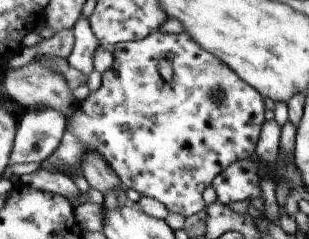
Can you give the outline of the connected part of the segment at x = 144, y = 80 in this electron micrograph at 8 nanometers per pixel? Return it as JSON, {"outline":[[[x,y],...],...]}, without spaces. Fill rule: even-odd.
{"outline":[[[156,31],[150,34],[146,39],[134,40],[127,43],[116,44],[111,47],[114,54],[114,65],[101,74],[102,82],[100,87],[89,92],[87,98],[78,103],[75,112],[68,119],[66,133],[64,134],[62,143],[58,149],[52,153],[47,161],[55,166],[56,170],[68,174],[69,172],[82,172],[83,160],[85,154],[89,152],[98,152],[110,164],[110,167],[116,171],[123,181],[124,188],[134,189],[140,196],[148,196],[157,199],[170,212],[182,214],[185,218],[200,213],[207,204],[204,203],[204,191],[213,185],[216,176],[219,176],[226,168],[230,168],[232,164],[240,160],[251,159],[258,148],[260,131],[264,121],[268,119],[268,111],[264,105],[264,96],[254,89],[247,81],[239,76],[226,62],[223,62],[216,54],[210,53],[204,49],[193,37],[191,33],[182,32],[179,34],[166,33],[165,31]],[[170,61],[172,68],[172,77],[170,81],[162,77],[162,63]]]}

